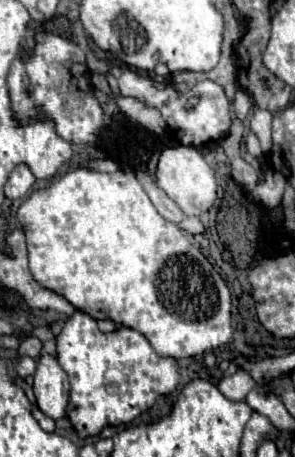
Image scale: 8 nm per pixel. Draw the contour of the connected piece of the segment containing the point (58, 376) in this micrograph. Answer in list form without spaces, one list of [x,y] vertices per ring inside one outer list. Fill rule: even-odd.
[[[54,356],[38,358],[38,368],[34,374],[34,394],[38,408],[46,416],[50,416],[52,420],[64,418],[70,398],[70,384],[68,376]]]

